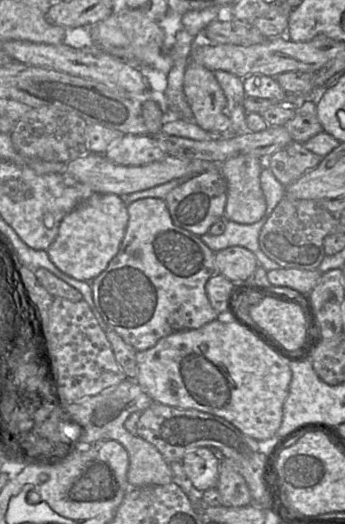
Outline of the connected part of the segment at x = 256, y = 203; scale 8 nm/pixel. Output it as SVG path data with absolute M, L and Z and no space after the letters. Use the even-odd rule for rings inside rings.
M238 154L221 164L221 174L227 184L227 197L223 217L238 224L258 222L266 212L266 200L260 186L260 173L265 160L249 154Z

